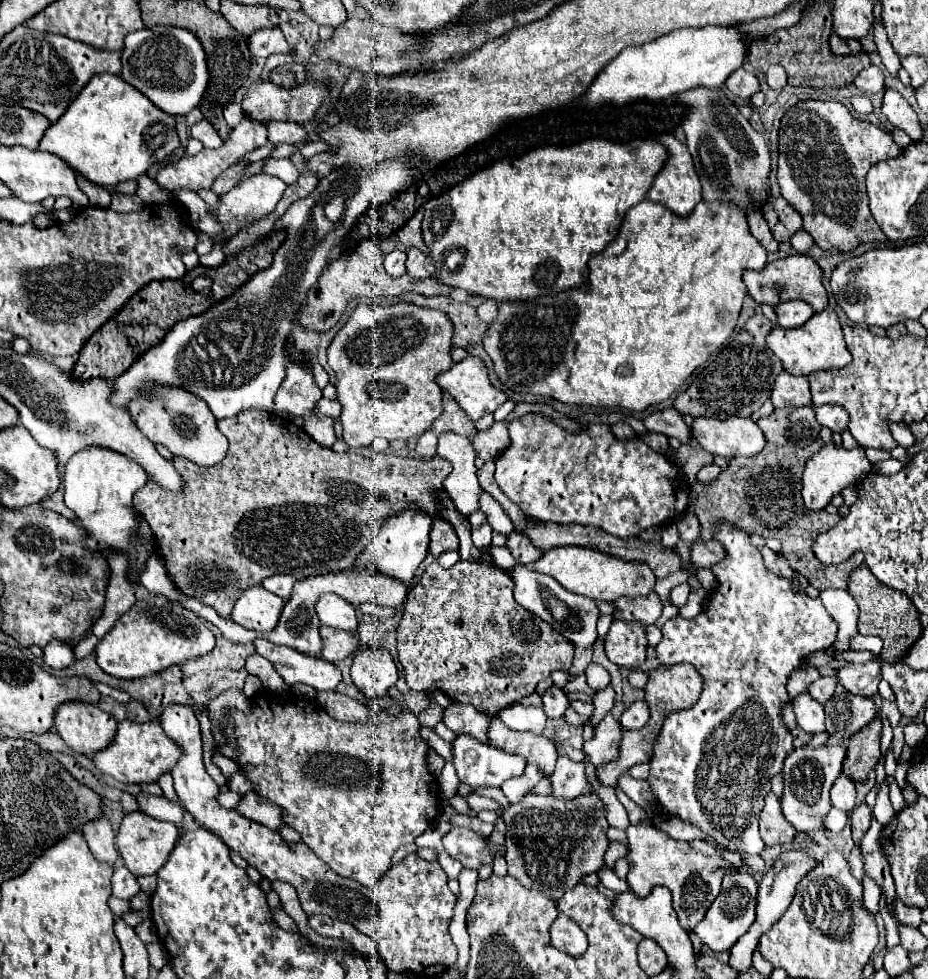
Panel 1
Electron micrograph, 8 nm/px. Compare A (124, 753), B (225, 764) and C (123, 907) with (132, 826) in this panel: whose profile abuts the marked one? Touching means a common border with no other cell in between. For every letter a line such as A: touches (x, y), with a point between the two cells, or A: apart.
A: apart
B: apart
C: apart

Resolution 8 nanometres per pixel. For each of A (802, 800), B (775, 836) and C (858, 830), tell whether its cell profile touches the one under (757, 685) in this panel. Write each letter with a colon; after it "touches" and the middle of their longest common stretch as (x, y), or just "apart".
A: touches (784, 760)
B: touches (758, 820)
C: apart

